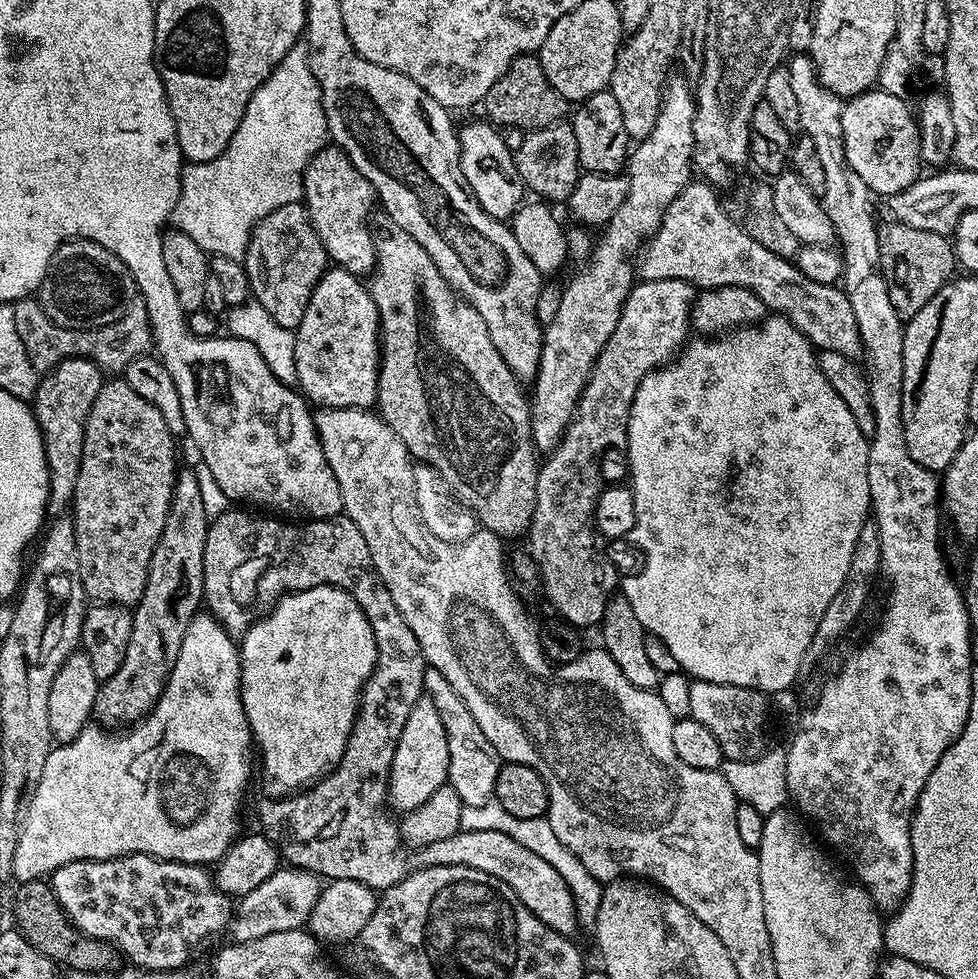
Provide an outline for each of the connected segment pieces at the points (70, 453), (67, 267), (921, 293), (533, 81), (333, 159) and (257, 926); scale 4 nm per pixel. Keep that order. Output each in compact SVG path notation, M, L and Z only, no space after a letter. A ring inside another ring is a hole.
M75 356L62 361L51 372L41 375L40 384L32 395L30 407L40 427L48 463L49 513L63 513L71 505L82 462L84 423L90 414L90 406L94 406L94 398L98 398L105 382L105 373L93 360Z
M79 238L60 245L48 263L48 272L44 281L38 285L38 299L42 310L55 324L67 328L101 328L104 324L112 324L121 320L130 301L137 295L136 283L132 270L122 262L122 258L114 255L107 246L95 244L92 240Z
M888 222L879 229L880 235L880 273L890 294L890 302L900 319L911 320L942 286L953 279L957 271L958 261L953 241L942 234L934 234L930 230L918 230L914 226Z
M529 54L518 57L506 70L506 74L502 74L502 78L498 78L494 86L490 86L482 101L483 108L483 115L493 125L531 130L561 123L569 115L570 101L562 98L562 94L558 94L558 90L550 86L550 78L546 78L546 70L542 70L539 55Z
M321 148L306 166L302 203L308 210L310 222L322 246L328 251L329 261L357 278L367 277L376 267L370 217L373 215L372 203L375 205L377 200L372 184L353 166L348 155L340 148Z
M291 866L277 867L276 872L270 874L266 882L262 882L262 886L239 897L230 925L231 939L237 944L245 944L258 938L266 938L266 934L303 929L307 925L308 915L318 902L321 887L321 877L315 872L306 872L302 868Z

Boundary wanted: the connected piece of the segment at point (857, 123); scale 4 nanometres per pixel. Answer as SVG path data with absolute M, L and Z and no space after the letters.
M869 90L860 96L851 97L844 104L842 114L842 134L846 146L848 165L866 182L866 186L877 197L887 198L906 190L922 175L922 161L920 158L920 127L916 124L916 116L908 109L909 101L902 96L895 96L889 92Z

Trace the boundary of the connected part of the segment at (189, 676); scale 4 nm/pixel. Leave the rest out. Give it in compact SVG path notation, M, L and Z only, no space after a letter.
M211 614L193 616L182 638L182 650L168 676L168 683L164 685L164 692L151 712L125 732L128 732L125 736L112 736L116 734L109 734L103 727L89 726L83 728L72 740L57 743L53 747L52 753L46 758L41 781L31 792L28 813L24 816L17 849L14 850L12 875L17 881L47 877L63 864L75 860L109 860L115 856L132 856L137 852L147 856L157 856L160 860L212 866L227 852L237 835L236 807L244 800L244 787L248 784L248 751L250 753L253 751L254 741L252 732L248 729L248 719L240 697L240 649L237 641L228 635L228 631L216 621L215 616Z

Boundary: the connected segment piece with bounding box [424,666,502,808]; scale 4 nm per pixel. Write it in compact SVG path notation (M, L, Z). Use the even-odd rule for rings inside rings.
M425 667L424 690L437 707L438 715L442 718L442 727L446 730L446 746L450 750L446 783L454 786L454 791L458 793L465 808L489 803L496 794L496 779L502 763L498 750L490 746L486 734L482 734L482 726L478 726L478 722L474 722L474 714L466 710L466 702L462 702L458 690L454 690L454 686L446 682L446 678L437 668Z

